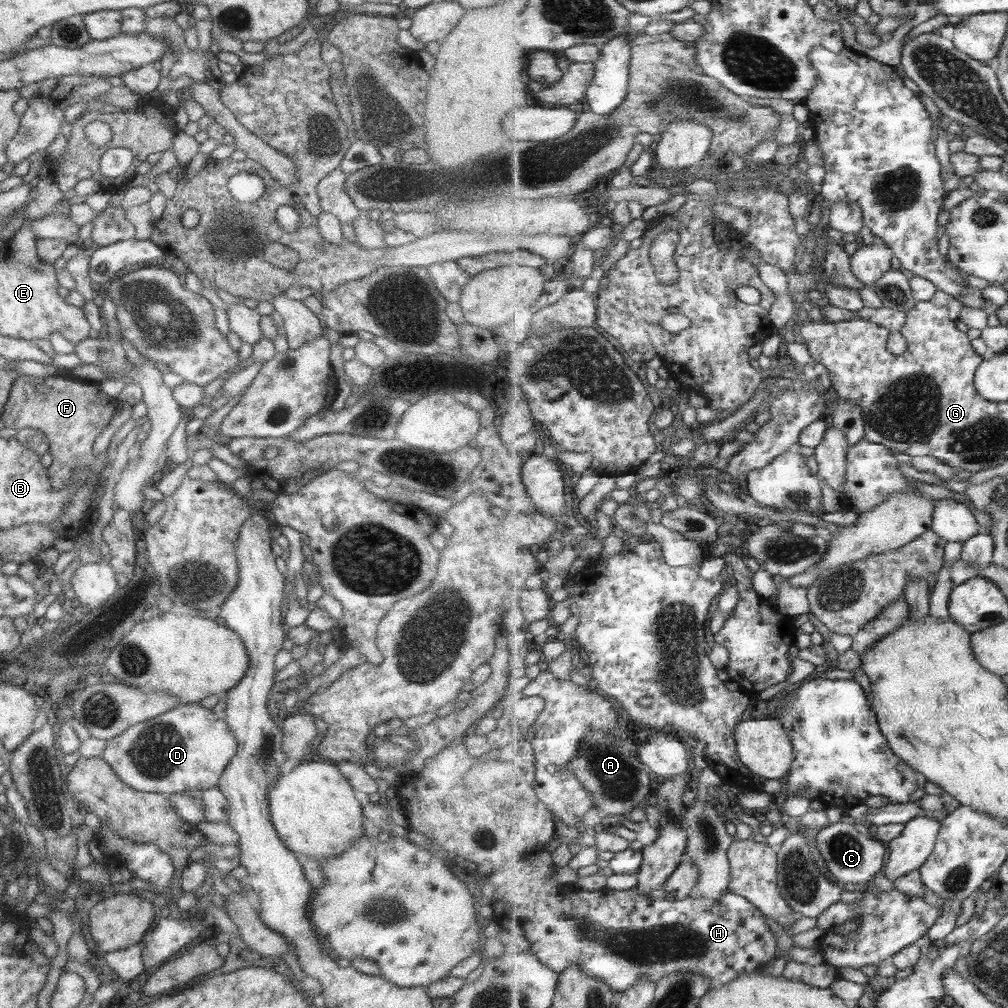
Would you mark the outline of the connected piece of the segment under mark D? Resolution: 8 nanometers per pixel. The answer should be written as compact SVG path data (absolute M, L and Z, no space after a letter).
M196 703L189 704L178 704L172 709L167 710L163 714L156 716L155 718L149 718L145 722L139 722L123 730L121 734L115 735L113 738L104 741L104 747L99 758L104 760L109 766L110 769L115 773L115 776L132 788L137 790L137 792L156 792L157 794L162 794L168 796L170 794L183 793L184 790L205 790L206 788L211 788L217 785L218 778L220 774L224 771L224 768L227 766L227 763L233 758L236 749L236 738L229 732L222 716L216 715L211 711L211 708L199 707Z

